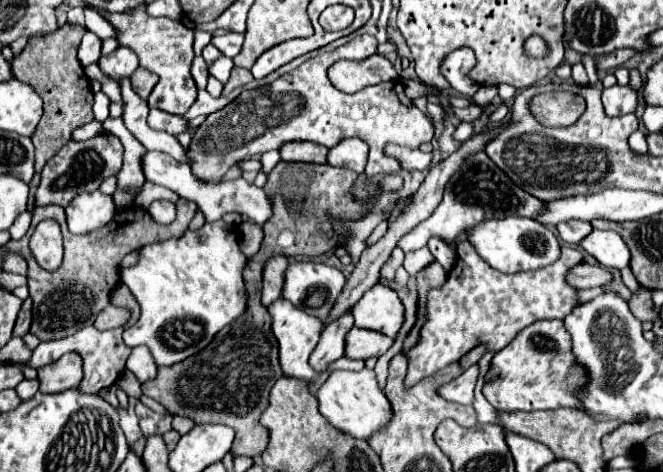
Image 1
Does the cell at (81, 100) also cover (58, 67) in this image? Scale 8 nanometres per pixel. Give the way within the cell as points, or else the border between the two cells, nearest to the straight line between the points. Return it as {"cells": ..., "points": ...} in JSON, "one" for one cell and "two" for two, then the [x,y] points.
{"cells":"one","points":[[70,84]]}

